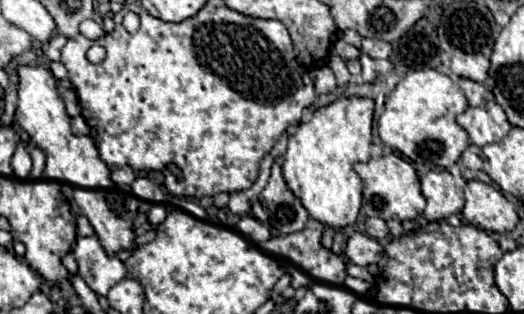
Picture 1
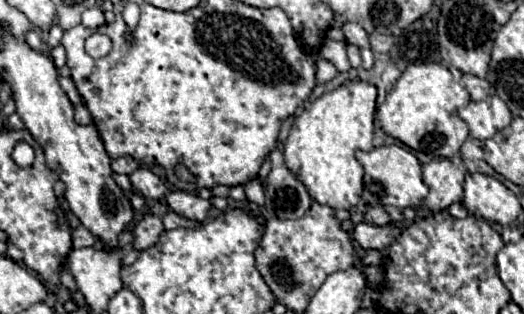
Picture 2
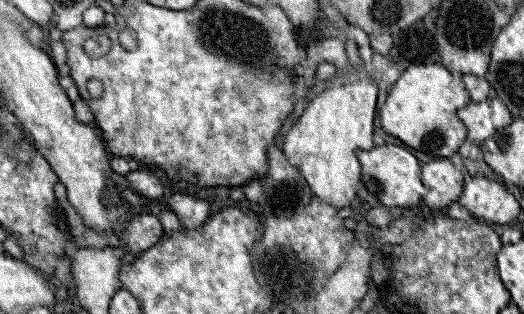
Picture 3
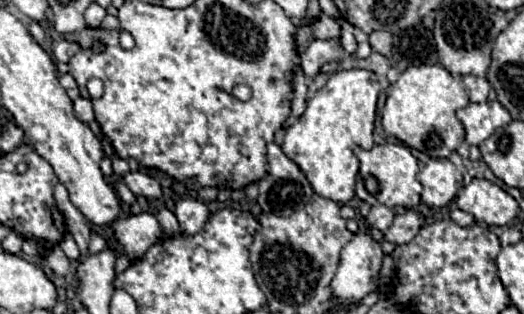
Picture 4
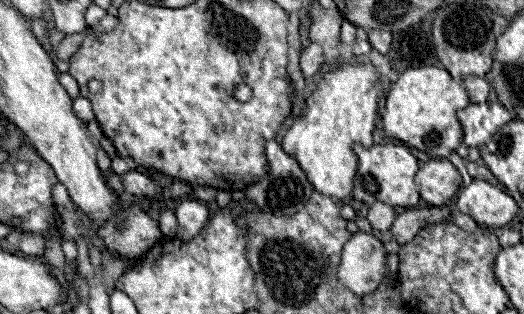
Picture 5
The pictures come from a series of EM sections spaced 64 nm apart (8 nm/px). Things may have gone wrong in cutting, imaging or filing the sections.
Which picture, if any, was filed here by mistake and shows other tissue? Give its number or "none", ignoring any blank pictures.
none

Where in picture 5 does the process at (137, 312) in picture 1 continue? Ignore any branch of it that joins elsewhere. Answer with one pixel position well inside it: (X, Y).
(125, 312)

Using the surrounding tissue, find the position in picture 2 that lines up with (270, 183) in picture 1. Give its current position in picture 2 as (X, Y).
(272, 173)

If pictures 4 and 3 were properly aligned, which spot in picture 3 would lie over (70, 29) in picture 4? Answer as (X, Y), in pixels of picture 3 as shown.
(70, 29)

